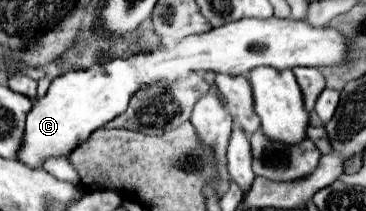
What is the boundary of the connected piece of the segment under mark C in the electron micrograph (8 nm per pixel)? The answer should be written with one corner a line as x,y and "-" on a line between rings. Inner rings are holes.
242,18
204,34
182,38
176,46
158,48
146,54
132,54
104,64
92,64
86,70
72,70
58,76
48,94
34,102
28,118
24,144
20,152
22,164
40,168
44,158
68,156
80,142
106,122
124,114
130,98
144,88
158,82
174,82
192,72
216,72
230,76
244,76
256,66
272,66
276,70
296,66
340,66
346,60
346,38
334,28
314,28
304,20
280,18

